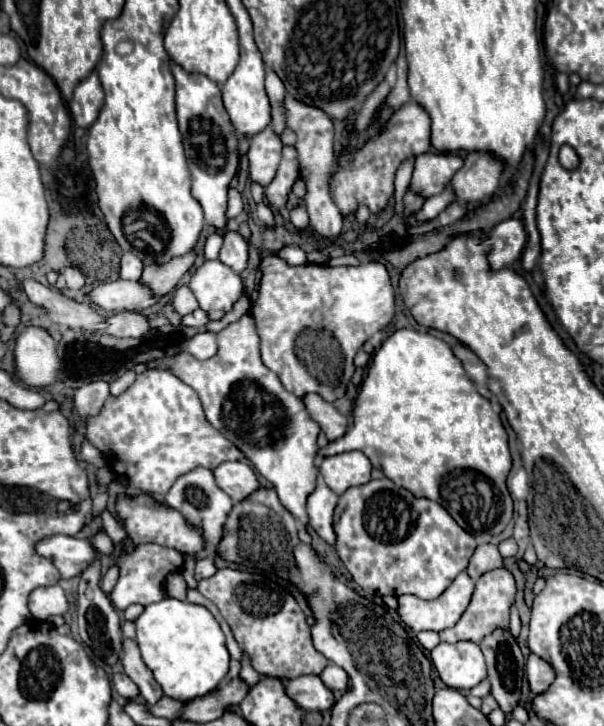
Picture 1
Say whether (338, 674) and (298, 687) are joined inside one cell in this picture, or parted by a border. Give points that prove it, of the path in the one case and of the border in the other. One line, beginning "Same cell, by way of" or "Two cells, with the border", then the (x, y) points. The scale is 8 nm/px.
Two cells, with the border (320, 676), (321, 680), (323, 681), (323, 684), (325, 684), (325, 686), (329, 688), (329, 690), (332, 690), (336, 695)

